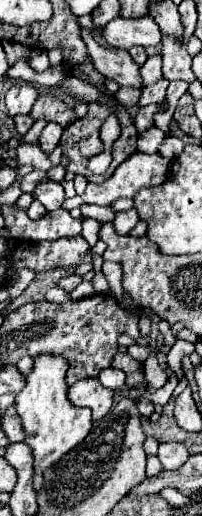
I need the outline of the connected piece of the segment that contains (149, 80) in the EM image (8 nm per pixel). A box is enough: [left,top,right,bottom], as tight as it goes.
[141,54,163,86]

